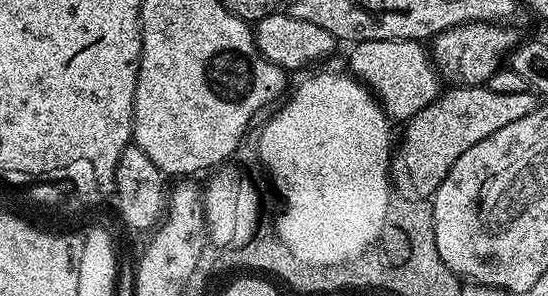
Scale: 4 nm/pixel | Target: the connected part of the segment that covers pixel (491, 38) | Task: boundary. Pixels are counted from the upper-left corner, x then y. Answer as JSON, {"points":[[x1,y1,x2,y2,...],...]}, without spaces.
{"points":[[478,20,476,24,462,24,453,26,441,34,433,37,429,44,429,51,435,67,444,77,451,82,458,82,463,86,483,86,488,78,500,68,504,67,505,61,510,57,516,44,520,43,513,29,507,28,506,23,487,23]]}

